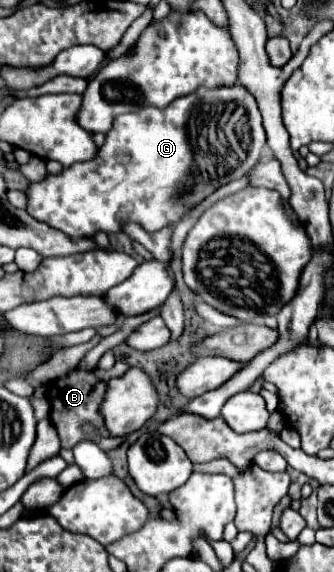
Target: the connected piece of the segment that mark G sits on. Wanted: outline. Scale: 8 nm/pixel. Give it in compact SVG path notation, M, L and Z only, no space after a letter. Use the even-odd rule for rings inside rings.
M245 87L197 89L195 93L177 97L177 101L169 103L165 109L145 107L137 113L115 117L113 127L105 135L105 143L97 151L95 159L75 163L59 175L45 175L45 179L29 183L25 189L27 213L49 227L63 231L69 239L91 239L97 231L117 233L125 223L137 223L147 233L155 233L179 223L187 211L207 199L221 185L247 175L257 165L263 145L265 129L261 125L261 113L253 95ZM239 107L245 109L245 113L239 113L247 117L245 127L241 127L243 123L237 123L231 129L235 137L225 137L225 141L221 141L223 149L229 149L231 155L239 153L239 159L235 159L231 169L217 181L201 181L193 193L181 193L196 165L187 133L189 121L195 119L197 125L207 125L207 129L227 133L225 125Z

